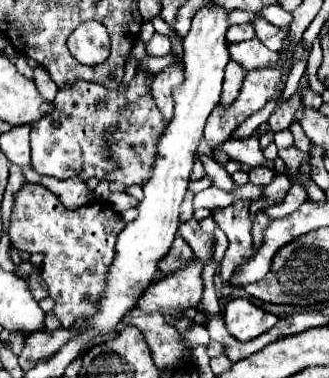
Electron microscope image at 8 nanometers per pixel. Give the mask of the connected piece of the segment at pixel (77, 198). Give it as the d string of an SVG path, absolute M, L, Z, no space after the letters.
M30 166L22 168L26 182L30 184L42 184L52 193L54 193L66 208L76 210L80 206L92 204L96 202L94 192L86 186L86 182L82 178L58 179L54 177L44 176L34 172Z

